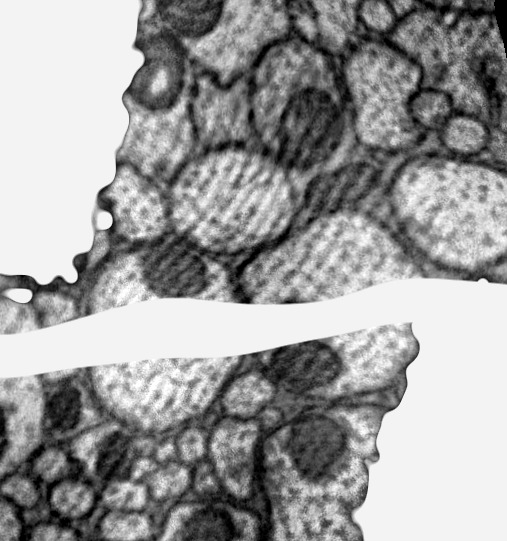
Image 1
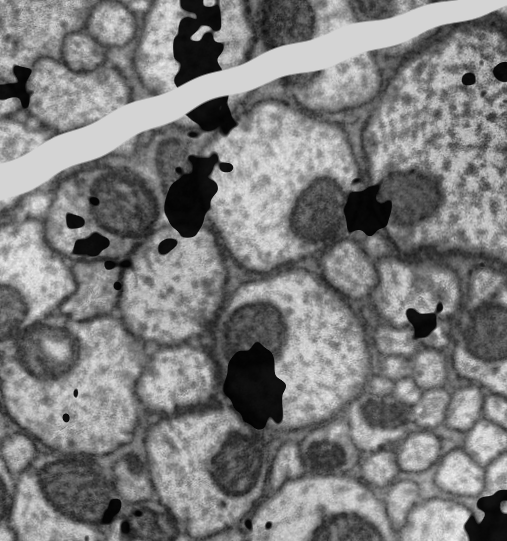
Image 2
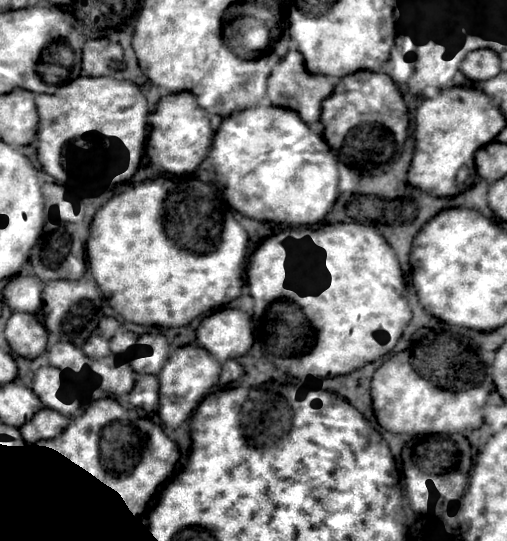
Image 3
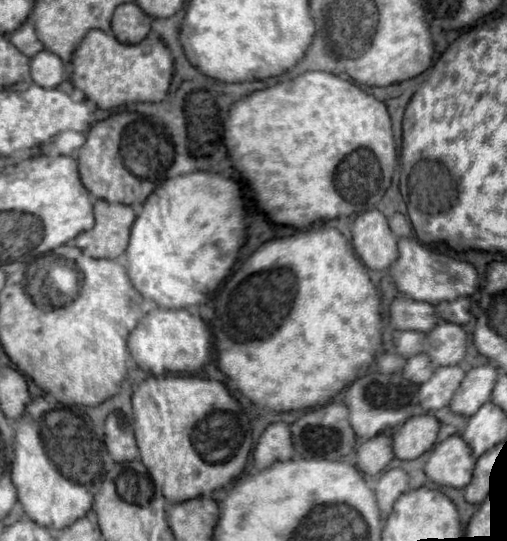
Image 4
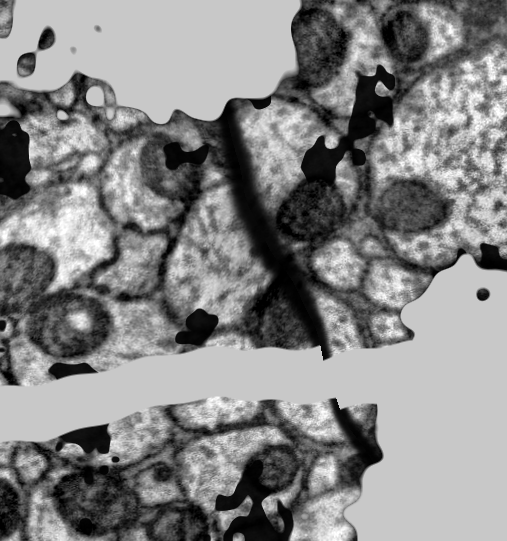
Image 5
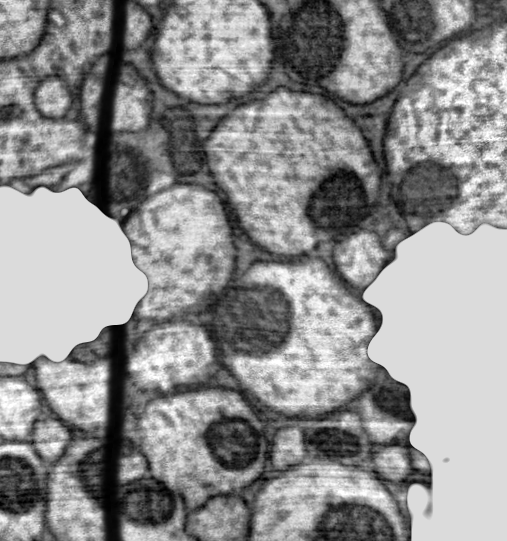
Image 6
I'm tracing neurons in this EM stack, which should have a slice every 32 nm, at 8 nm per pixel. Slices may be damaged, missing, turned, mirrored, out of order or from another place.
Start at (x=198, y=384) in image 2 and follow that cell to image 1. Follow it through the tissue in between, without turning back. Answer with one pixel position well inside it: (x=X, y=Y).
(x=138, y=210)

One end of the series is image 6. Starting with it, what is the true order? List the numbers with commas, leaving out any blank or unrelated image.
6, 3, 5, 1, 4, 2

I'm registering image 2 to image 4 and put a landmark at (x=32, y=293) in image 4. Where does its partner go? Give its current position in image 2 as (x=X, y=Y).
(x=30, y=367)

